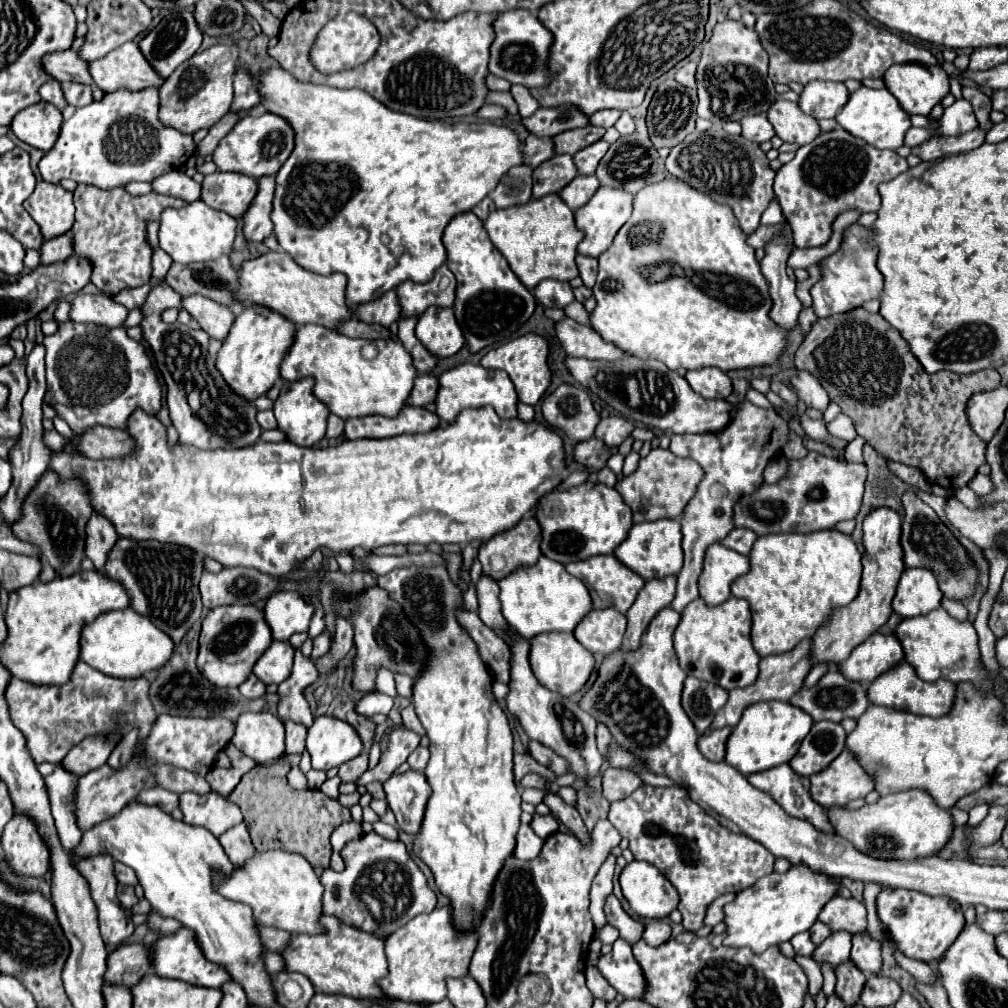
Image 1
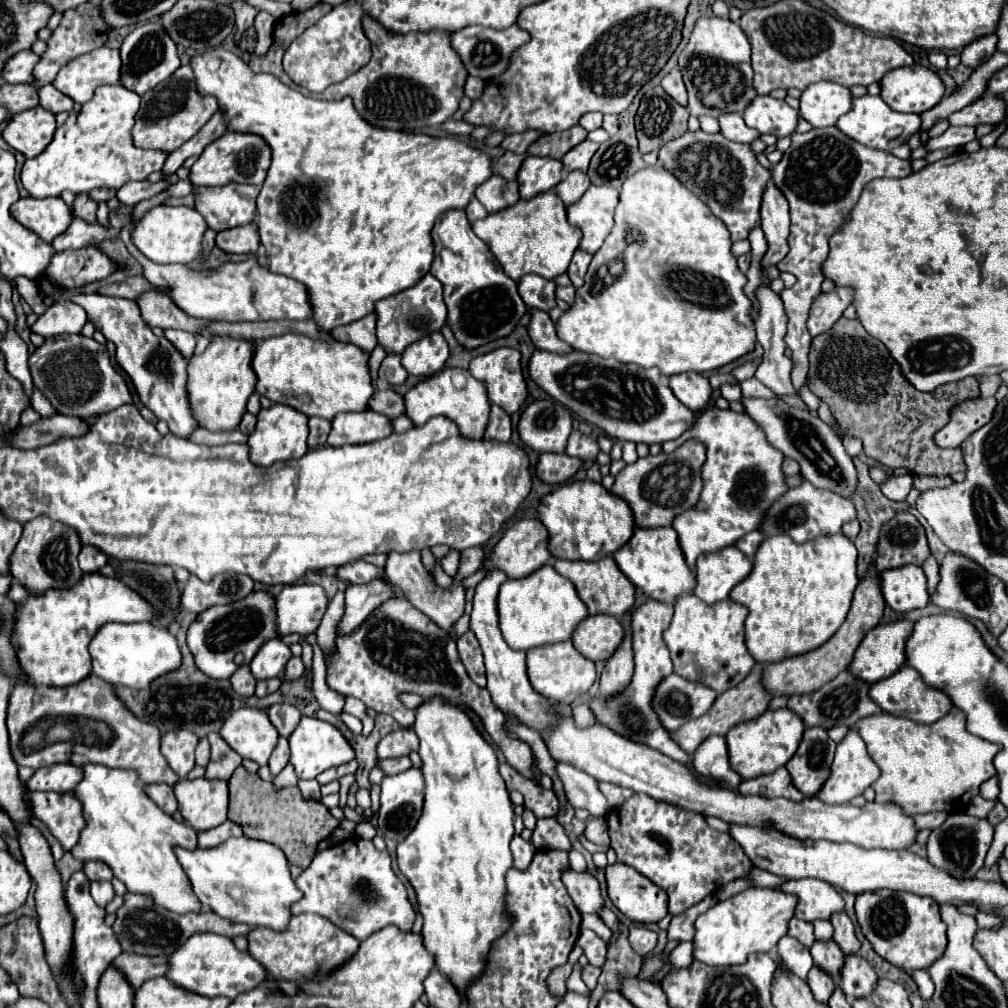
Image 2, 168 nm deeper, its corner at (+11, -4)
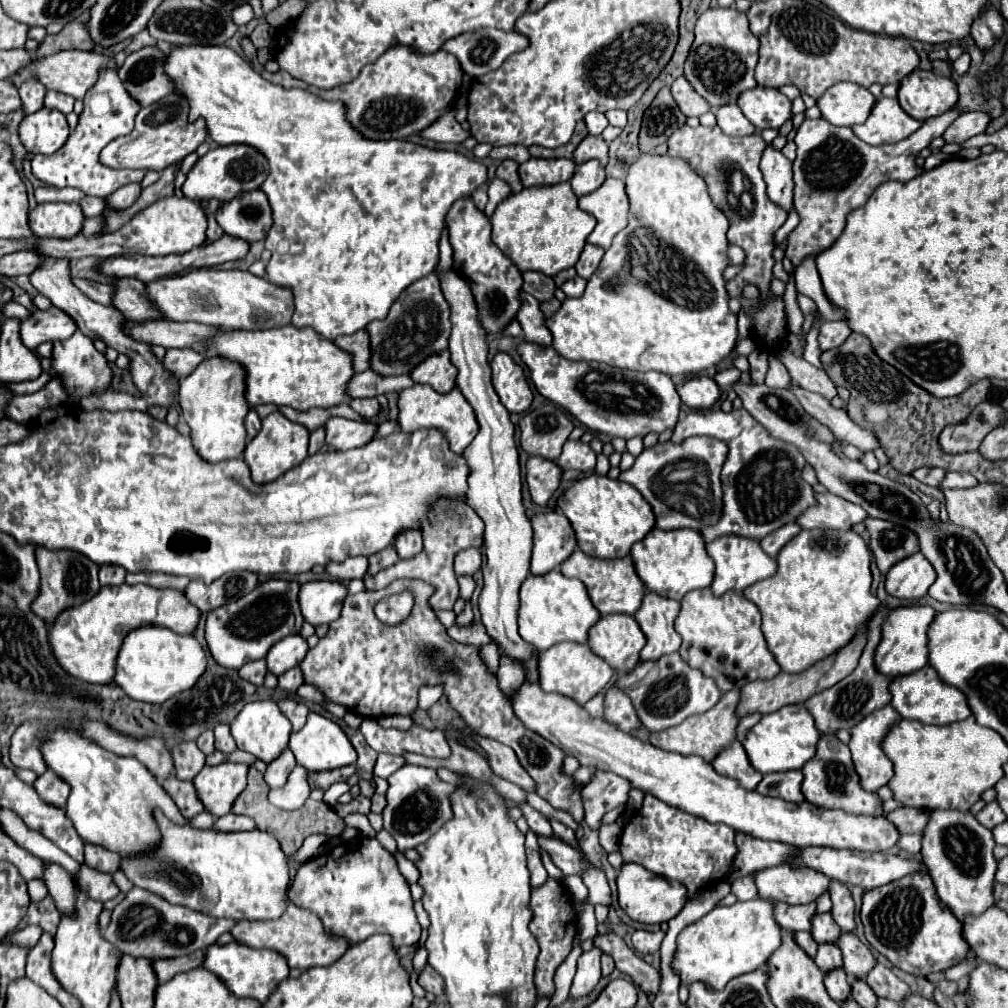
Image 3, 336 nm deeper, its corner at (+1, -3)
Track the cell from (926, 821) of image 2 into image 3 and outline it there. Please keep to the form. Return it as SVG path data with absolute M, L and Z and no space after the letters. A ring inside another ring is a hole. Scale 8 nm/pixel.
M899 807L887 813L887 819L891 819L901 833L923 833L923 827L927 827L927 815L929 811L925 809Z

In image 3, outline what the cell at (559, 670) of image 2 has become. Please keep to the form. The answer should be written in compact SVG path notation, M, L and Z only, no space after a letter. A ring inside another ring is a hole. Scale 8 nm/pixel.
M557 643L547 651L539 653L539 685L547 693L561 693L575 699L579 705L585 705L611 681L613 669L597 655L591 653L587 645L581 643Z

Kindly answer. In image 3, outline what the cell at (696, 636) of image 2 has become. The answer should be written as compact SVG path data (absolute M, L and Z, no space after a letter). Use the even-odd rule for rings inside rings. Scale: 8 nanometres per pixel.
M709 587L687 593L681 601L681 613L675 619L675 631L683 639L679 649L683 661L715 679L723 693L743 687L743 683L751 683L755 679L771 679L781 671L761 633L759 609L741 593L727 591L723 597L715 597Z

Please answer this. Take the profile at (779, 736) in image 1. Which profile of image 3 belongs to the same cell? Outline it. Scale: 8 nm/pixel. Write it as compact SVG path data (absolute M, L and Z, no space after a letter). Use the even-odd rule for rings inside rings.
M791 705L771 715L765 715L761 721L751 727L743 739L743 747L747 751L751 765L765 775L771 771L801 769L815 755L815 745L819 741L819 735L821 733L817 731L815 721L805 709L805 705Z

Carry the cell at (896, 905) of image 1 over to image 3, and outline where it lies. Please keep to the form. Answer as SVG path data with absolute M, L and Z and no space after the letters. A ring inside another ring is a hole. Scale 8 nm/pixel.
M925 873L865 891L861 921L871 947L905 973L927 977L929 973L939 973L965 961L967 943L961 937L961 923L939 899L931 877Z

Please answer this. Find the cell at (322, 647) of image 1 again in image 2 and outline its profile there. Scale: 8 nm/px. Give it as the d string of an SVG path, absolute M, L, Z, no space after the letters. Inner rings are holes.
M293 656L287 666L285 666L285 672L283 672L283 682L291 682L291 680L297 680L299 676L303 676L303 662L299 656Z

